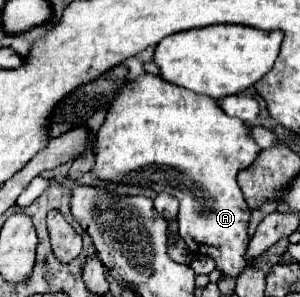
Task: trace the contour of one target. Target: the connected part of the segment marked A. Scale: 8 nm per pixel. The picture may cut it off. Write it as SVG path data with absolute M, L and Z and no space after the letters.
M144 73L138 79L124 83L116 91L112 103L108 105L106 119L98 129L94 141L96 163L92 167L92 173L102 181L148 187L156 195L164 191L174 195L180 201L180 213L178 213L180 237L186 241L188 249L194 255L214 257L216 267L222 269L224 275L236 277L246 267L244 253L250 241L248 237L250 211L236 183L236 173L240 169L246 169L248 163L256 159L258 151L260 147L250 139L248 125L240 119L228 117L218 105L218 101L176 87L164 81L160 75Z

